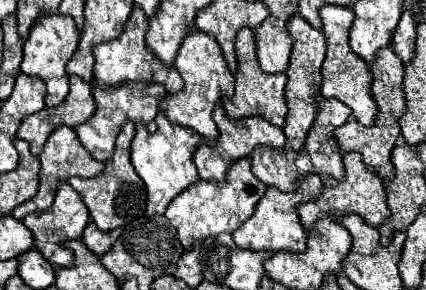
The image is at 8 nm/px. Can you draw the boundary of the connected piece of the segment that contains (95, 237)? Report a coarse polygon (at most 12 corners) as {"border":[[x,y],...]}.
{"border":[[94,222],[82,232],[82,240],[98,256],[110,250],[118,240],[120,228],[102,232]]}

